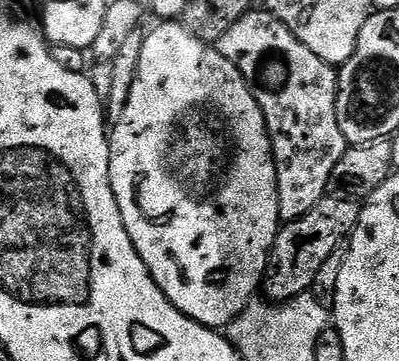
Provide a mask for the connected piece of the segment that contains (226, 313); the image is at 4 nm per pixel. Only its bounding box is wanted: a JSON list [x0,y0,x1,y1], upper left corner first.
[109,20,279,328]

